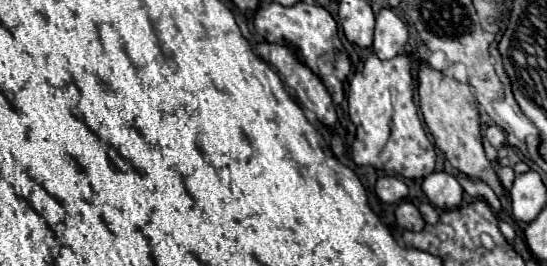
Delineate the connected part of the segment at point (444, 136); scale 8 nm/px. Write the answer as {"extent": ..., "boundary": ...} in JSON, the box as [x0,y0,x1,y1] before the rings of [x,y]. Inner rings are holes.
{"extent":[419,64,503,198],"boundary":[[[429,64],[419,66],[419,108],[423,112],[423,120],[435,138],[437,148],[441,148],[451,162],[453,168],[467,174],[469,178],[479,178],[493,188],[493,192],[501,198],[503,186],[493,170],[493,164],[487,160],[483,144],[481,144],[481,126],[477,106],[473,102],[473,92],[469,84],[457,82],[445,76],[439,70],[433,70]],[[473,130],[473,136],[471,136]]]}

